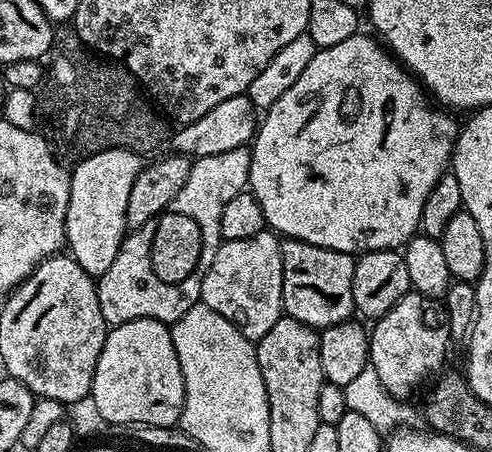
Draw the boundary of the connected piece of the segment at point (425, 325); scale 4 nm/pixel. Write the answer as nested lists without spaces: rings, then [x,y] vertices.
[[[409,290],[387,314],[371,325],[370,364],[378,372],[382,385],[390,395],[397,398],[408,398],[408,395],[423,380],[430,379],[429,381],[431,381],[440,372],[438,370],[448,356],[448,344],[450,345],[451,340],[452,328],[448,324],[448,314],[443,303],[437,302],[433,297],[424,296],[421,292]]]

